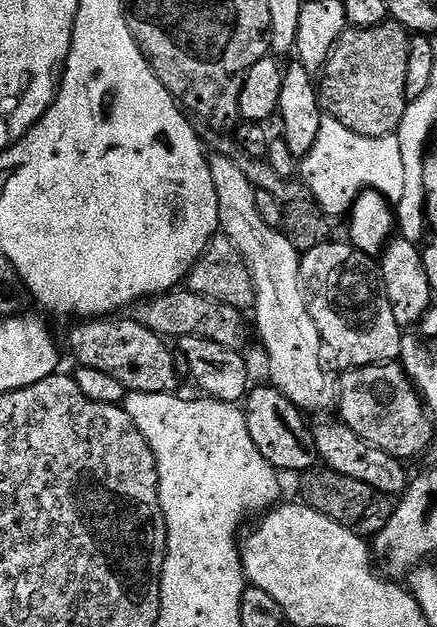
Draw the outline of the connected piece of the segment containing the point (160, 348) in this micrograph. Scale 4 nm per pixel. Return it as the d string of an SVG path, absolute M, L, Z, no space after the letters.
M86 318L70 332L70 352L79 361L81 367L92 370L104 370L104 374L112 374L123 389L130 392L168 392L179 391L180 377L173 365L173 351L163 337L152 330L140 326L133 318Z

